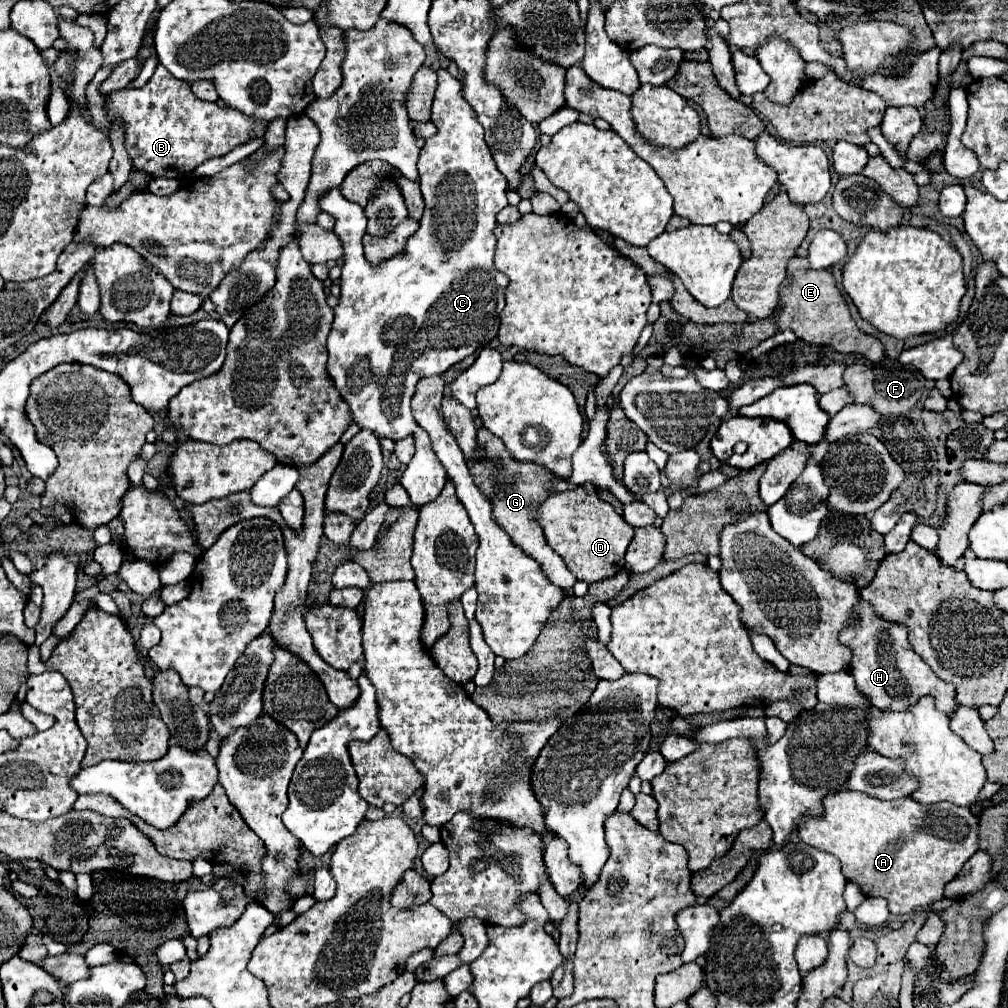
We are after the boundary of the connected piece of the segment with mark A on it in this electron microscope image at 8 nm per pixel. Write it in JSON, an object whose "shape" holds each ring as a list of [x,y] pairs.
{"shape":[[[840,790],[826,796],[822,800],[822,808],[824,812],[820,816],[806,816],[802,820],[798,826],[798,838],[836,856],[842,864],[842,874],[846,880],[856,882],[866,896],[886,898],[892,914],[908,914],[914,908],[926,908],[944,898],[944,884],[950,882],[978,850],[976,816],[968,808],[950,802],[930,806],[922,806],[910,798],[884,802],[862,792]]]}

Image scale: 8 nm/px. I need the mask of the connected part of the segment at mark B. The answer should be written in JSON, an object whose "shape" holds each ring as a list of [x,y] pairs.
{"shape":[[[162,64],[156,66],[152,78],[142,88],[124,88],[106,96],[108,118],[122,116],[126,122],[126,150],[134,168],[146,170],[150,176],[184,178],[204,160],[224,156],[234,146],[248,140],[250,134],[264,136],[268,122],[252,120],[232,108],[220,108],[216,102],[198,100],[184,80],[166,72]]]}

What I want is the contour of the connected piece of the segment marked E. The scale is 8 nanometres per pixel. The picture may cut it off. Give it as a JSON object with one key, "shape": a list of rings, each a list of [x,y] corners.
{"shape":[[[792,258],[786,268],[786,280],[780,286],[778,296],[778,332],[792,330],[798,338],[812,342],[812,344],[830,344],[834,350],[844,354],[862,354],[870,362],[880,362],[884,356],[884,346],[878,338],[864,334],[858,330],[856,322],[852,320],[846,302],[836,288],[836,280],[828,270],[812,270],[806,264],[806,258]]]}

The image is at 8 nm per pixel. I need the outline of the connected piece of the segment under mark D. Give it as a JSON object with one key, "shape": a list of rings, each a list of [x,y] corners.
{"shape":[[[590,482],[574,490],[552,494],[538,510],[538,522],[552,550],[556,550],[566,568],[582,582],[598,582],[614,576],[624,568],[624,554],[634,538],[634,528],[604,502]]]}

